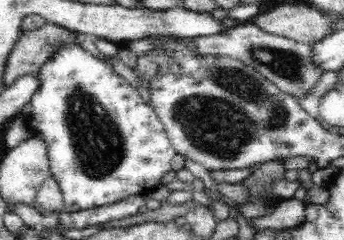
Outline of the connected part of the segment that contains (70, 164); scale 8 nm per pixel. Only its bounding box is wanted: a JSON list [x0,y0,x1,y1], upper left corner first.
[29,43,176,212]

